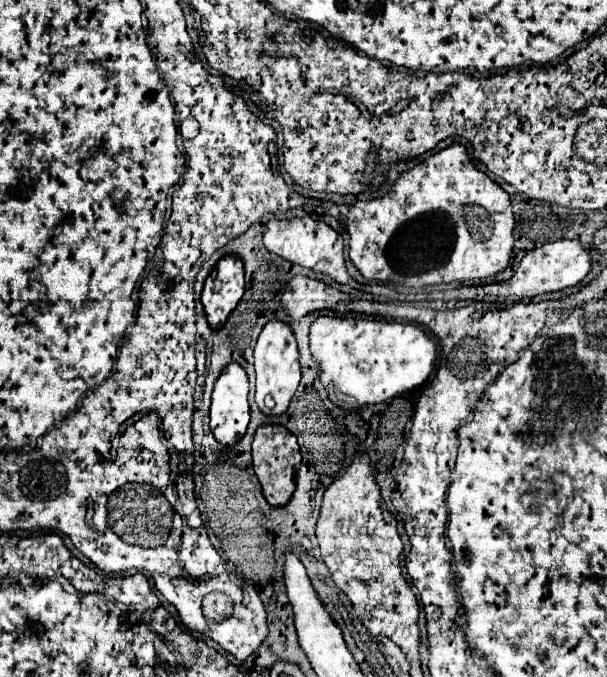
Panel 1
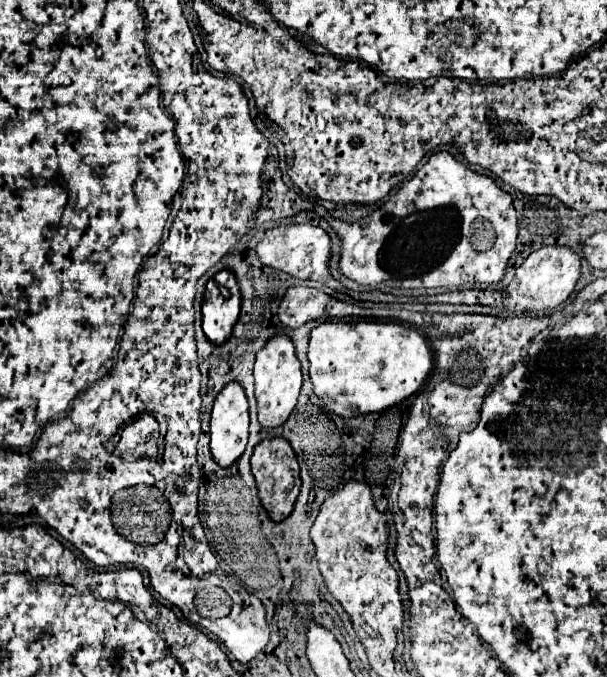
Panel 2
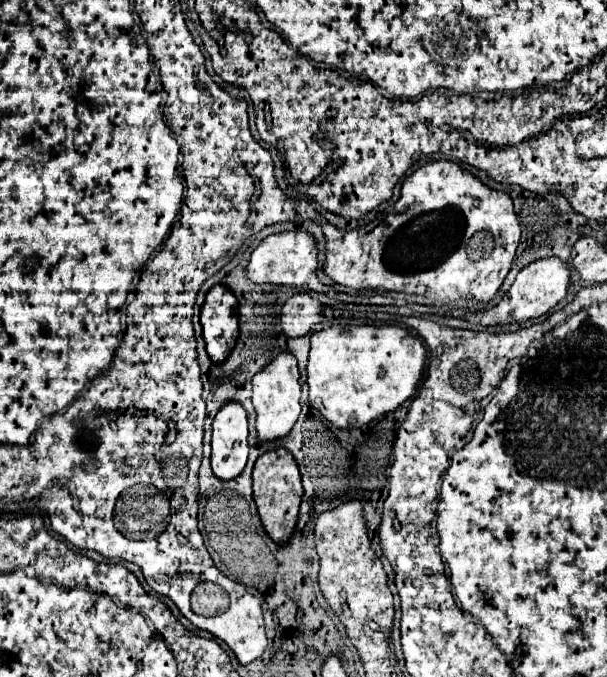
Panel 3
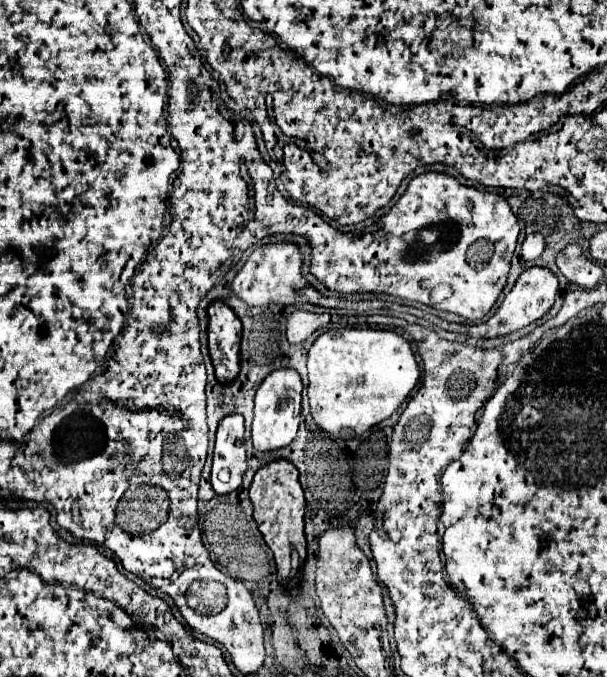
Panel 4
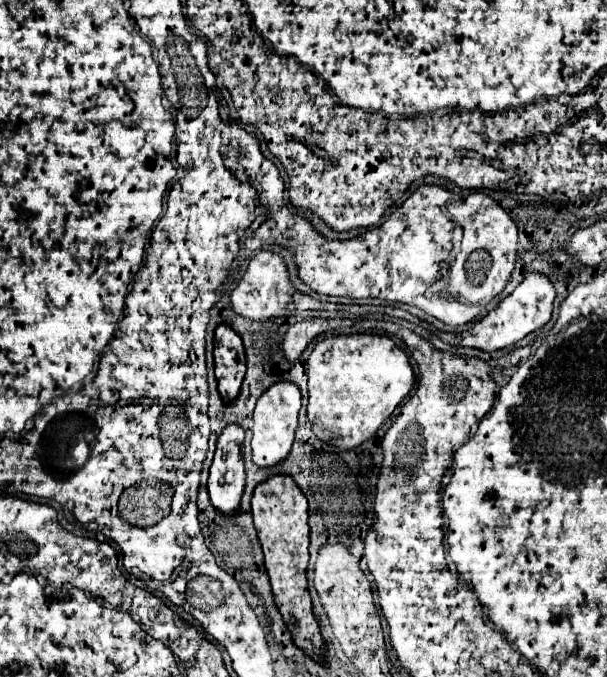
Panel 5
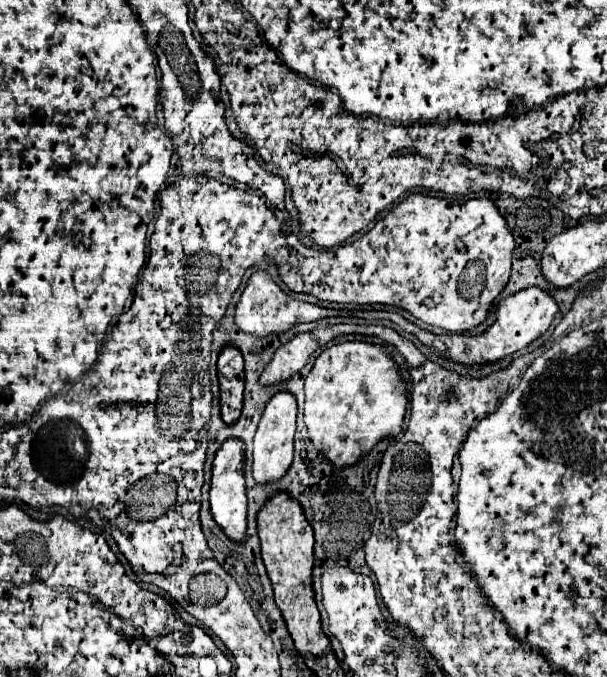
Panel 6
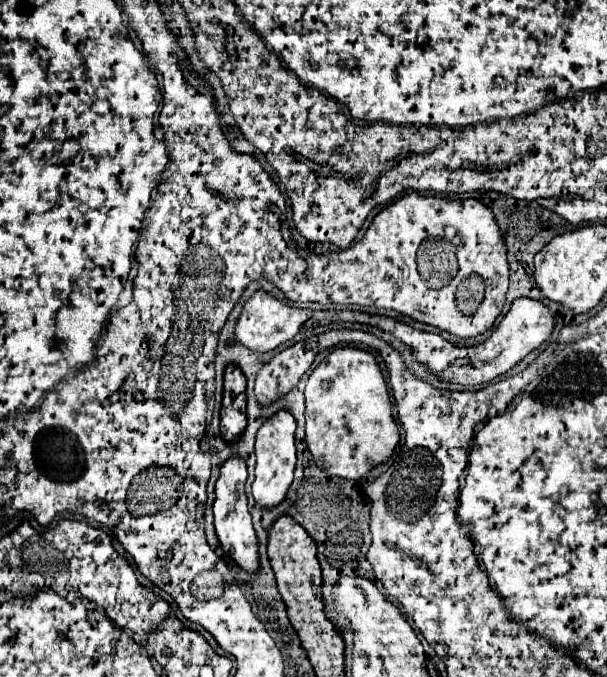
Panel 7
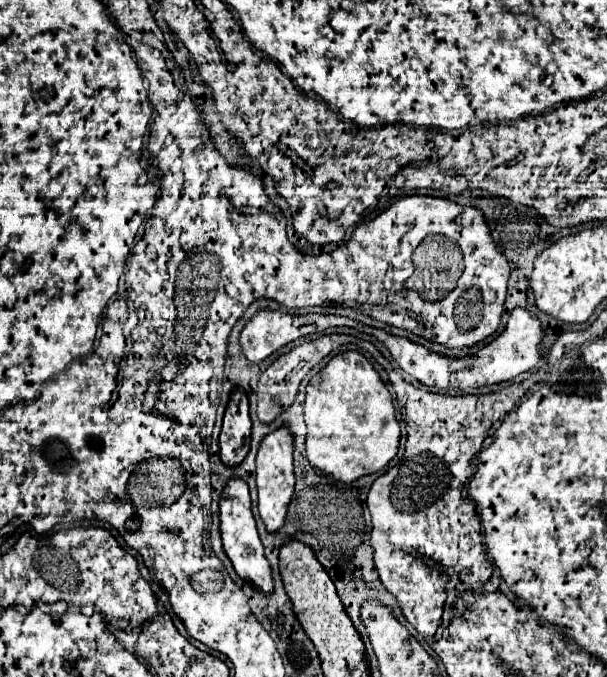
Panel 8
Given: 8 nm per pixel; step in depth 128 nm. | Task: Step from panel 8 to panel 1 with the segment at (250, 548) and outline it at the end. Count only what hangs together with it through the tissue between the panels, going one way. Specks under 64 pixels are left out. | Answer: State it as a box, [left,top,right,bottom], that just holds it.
[210,362,248,446]

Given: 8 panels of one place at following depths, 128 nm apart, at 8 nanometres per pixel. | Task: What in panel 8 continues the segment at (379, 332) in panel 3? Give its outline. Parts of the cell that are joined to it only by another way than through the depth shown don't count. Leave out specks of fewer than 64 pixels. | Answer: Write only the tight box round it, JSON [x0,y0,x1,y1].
[304,350,400,482]

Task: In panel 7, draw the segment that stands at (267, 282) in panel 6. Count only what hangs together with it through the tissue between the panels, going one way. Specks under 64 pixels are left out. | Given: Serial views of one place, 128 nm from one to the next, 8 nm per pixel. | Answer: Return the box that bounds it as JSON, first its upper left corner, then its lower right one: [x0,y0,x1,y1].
[236,290,340,352]

